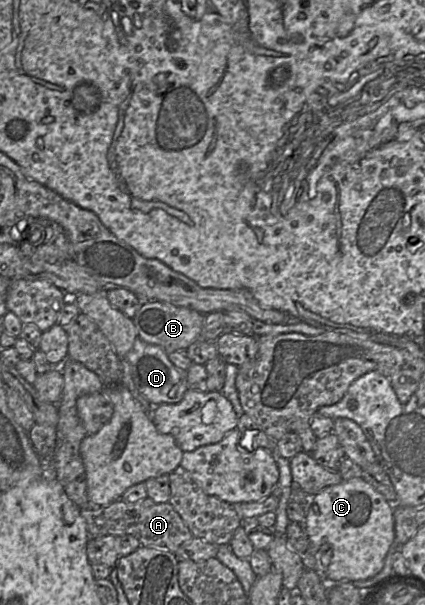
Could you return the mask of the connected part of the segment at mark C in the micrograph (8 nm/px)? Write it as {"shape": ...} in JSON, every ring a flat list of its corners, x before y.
{"shape":[[363,478,342,481,312,496,305,518,305,532,312,555,315,556,325,543,332,548,332,557,325,571,327,583,367,580,381,572,395,539,393,509,393,504]]}

